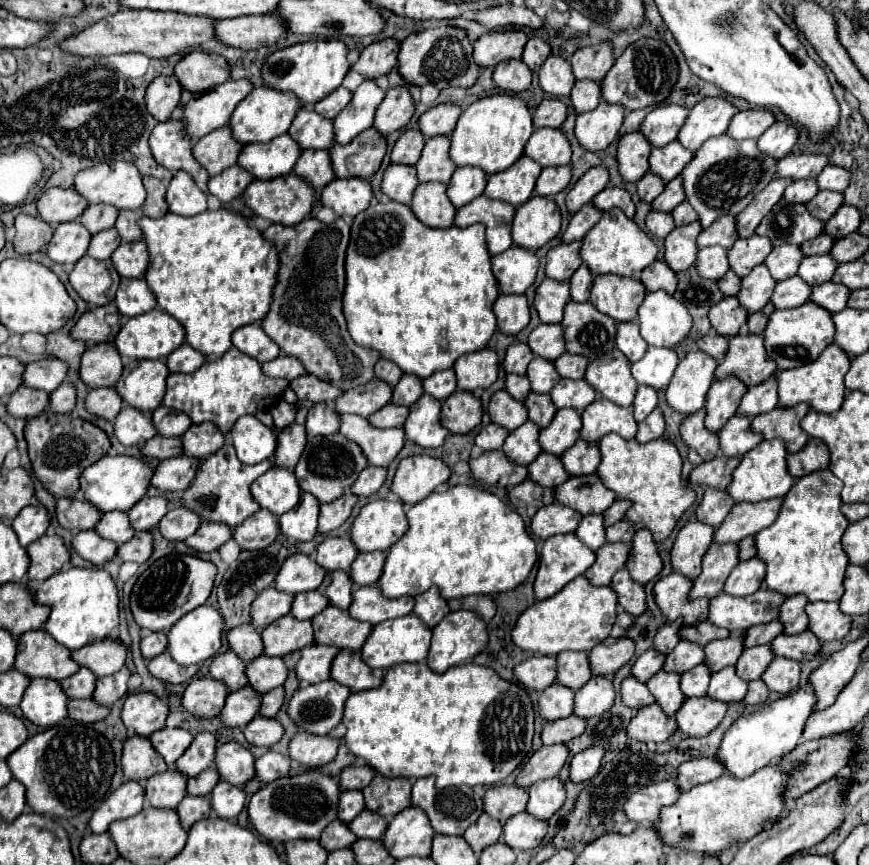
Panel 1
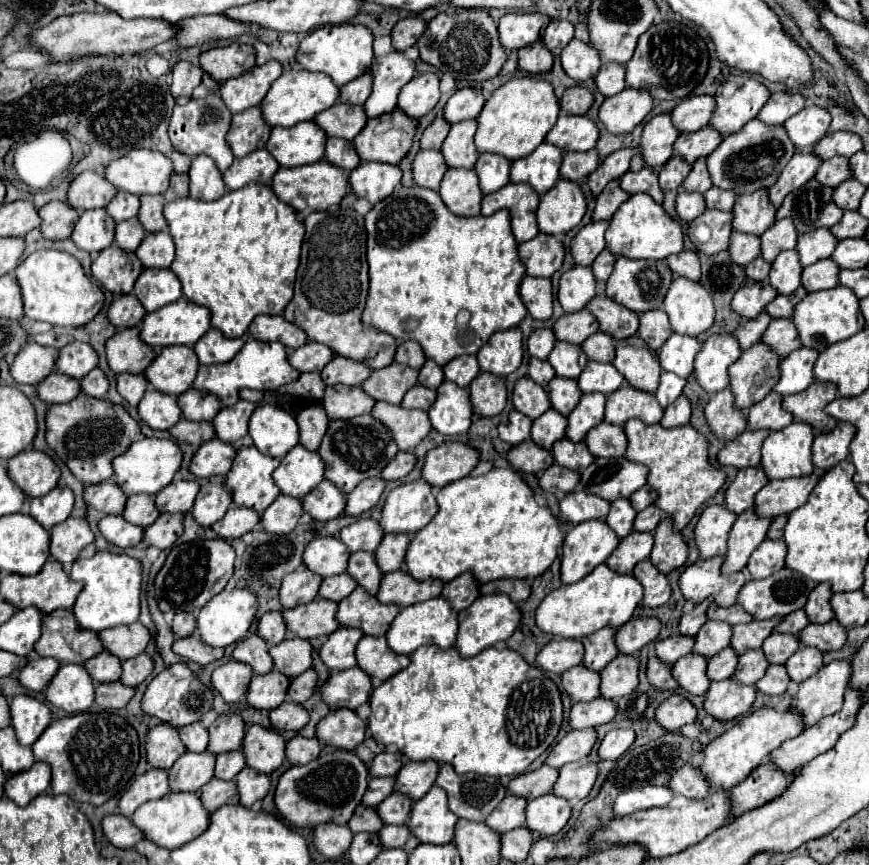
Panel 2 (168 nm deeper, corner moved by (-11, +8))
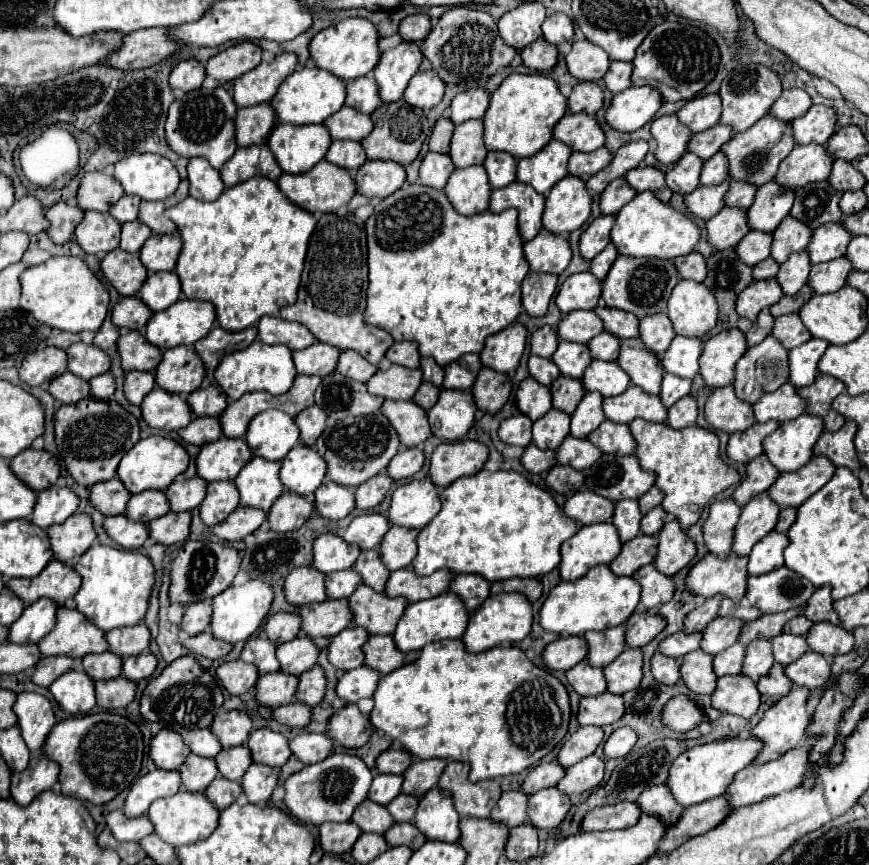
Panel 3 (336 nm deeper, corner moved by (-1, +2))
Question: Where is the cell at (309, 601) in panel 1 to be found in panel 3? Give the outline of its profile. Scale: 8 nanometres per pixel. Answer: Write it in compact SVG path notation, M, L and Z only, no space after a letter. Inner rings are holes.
M344 569L326 575L326 591L330 599L350 597L360 585L360 575L354 569Z

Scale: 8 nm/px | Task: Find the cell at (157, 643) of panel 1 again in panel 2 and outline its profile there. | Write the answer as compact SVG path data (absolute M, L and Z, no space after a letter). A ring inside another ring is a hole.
M176 613L172 621L172 631L176 637L188 637L194 633L194 623L196 623L194 613Z

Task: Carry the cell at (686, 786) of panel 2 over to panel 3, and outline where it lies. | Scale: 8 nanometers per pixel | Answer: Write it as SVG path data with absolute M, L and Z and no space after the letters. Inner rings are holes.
M654 785L644 789L638 797L638 805L642 813L656 813L662 821L668 821L668 825L676 823L682 813L682 807L676 803L666 785Z

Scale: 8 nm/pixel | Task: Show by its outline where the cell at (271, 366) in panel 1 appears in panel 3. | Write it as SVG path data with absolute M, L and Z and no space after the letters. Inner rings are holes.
M316 341L314 345L306 347L304 351L296 351L292 357L294 357L294 365L296 365L298 373L326 377L336 371L340 353L342 353L342 349Z

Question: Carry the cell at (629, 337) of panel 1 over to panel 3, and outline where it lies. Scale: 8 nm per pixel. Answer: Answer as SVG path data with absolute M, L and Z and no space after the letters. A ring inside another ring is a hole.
M656 313L640 319L640 337L648 349L662 355L676 337L676 331L672 329L672 321L666 313Z

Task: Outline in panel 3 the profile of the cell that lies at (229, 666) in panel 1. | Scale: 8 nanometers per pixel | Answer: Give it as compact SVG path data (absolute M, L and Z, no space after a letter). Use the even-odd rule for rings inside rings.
M260 633L258 637L246 641L240 659L246 663L254 663L260 669L260 673L278 671L280 663L276 661L276 647L276 643L272 643L264 633Z

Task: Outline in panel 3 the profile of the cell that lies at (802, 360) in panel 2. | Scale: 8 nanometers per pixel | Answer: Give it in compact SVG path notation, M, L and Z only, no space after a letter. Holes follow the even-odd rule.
M810 339L800 347L790 351L790 383L796 387L812 385L818 373L818 361L824 355L828 343L820 339Z

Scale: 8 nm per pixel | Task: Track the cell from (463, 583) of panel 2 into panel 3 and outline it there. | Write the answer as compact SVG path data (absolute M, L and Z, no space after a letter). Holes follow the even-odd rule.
M468 573L454 577L454 581L450 583L450 591L462 597L468 611L476 611L490 597L490 581L484 581L484 577L476 573Z

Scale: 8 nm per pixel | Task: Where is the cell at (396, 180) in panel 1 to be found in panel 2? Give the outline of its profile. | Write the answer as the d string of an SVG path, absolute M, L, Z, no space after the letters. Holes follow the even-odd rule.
M418 151L418 155L412 161L412 181L418 187L426 189L438 189L442 175L448 167L444 165L442 153L438 151Z

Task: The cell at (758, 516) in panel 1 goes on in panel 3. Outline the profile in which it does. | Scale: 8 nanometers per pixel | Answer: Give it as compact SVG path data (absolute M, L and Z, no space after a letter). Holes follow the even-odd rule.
M812 457L804 469L782 473L768 493L780 507L800 507L810 495L830 481L834 471L836 467L826 457Z

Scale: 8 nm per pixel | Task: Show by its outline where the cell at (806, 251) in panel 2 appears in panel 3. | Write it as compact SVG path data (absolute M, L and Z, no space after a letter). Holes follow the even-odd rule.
M842 221L820 225L818 229L814 229L812 241L808 245L810 261L824 263L824 261L842 257L850 239L852 239L852 235L848 233L848 229L844 229Z

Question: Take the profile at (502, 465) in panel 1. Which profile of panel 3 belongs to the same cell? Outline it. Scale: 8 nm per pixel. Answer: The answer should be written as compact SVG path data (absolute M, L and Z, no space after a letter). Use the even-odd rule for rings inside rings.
M530 443L530 445L524 449L522 465L524 465L530 473L544 475L544 473L548 473L556 463L558 463L558 461L556 461L556 451L552 451L552 449L538 449L534 443Z

